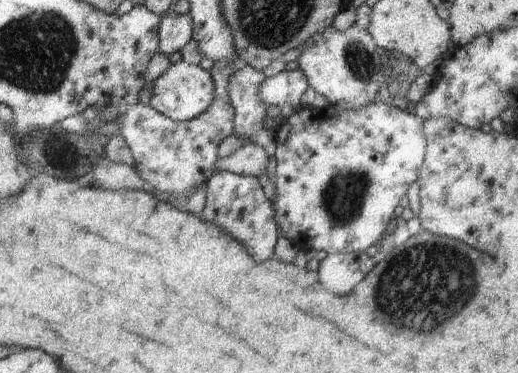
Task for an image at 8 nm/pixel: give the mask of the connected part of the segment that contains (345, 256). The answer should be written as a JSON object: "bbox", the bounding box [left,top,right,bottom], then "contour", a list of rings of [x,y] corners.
{"bbox":[317,252,375,295],"contour":[[[351,252],[320,256],[317,271],[327,291],[349,295],[374,267],[375,261],[367,253]]]}

